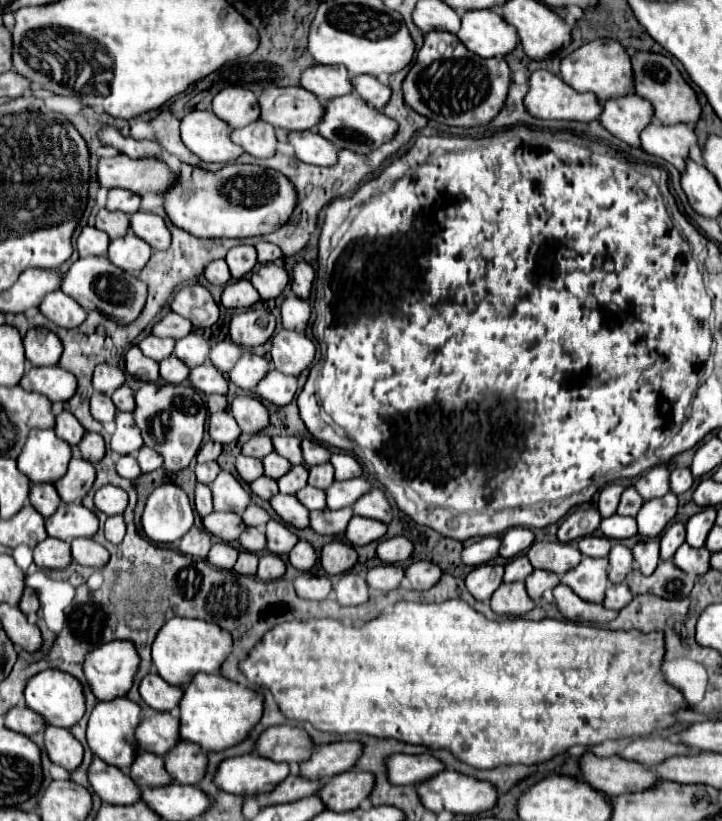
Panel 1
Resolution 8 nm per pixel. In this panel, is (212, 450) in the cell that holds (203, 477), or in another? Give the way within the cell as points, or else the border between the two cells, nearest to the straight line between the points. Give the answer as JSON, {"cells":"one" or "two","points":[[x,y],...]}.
{"cells":"two","points":[[197,464],[204,464],[217,461]]}

